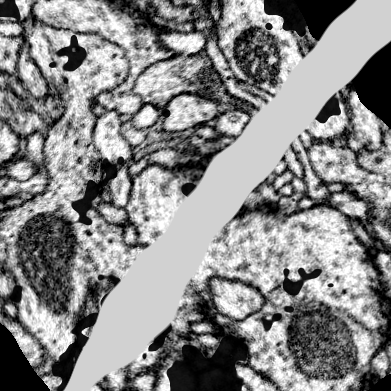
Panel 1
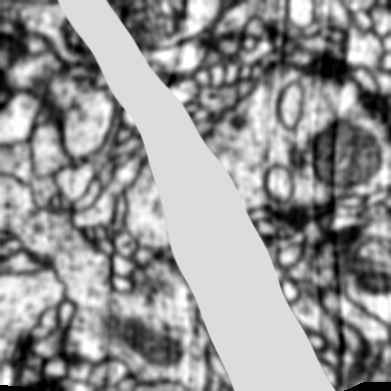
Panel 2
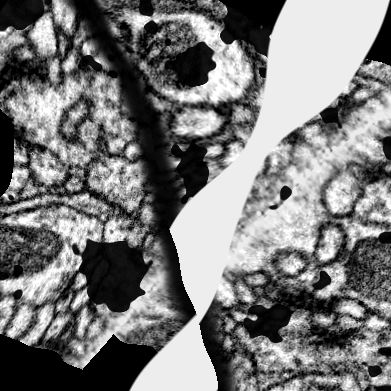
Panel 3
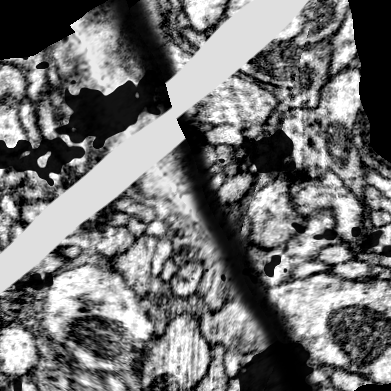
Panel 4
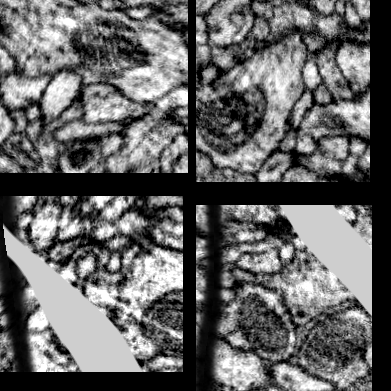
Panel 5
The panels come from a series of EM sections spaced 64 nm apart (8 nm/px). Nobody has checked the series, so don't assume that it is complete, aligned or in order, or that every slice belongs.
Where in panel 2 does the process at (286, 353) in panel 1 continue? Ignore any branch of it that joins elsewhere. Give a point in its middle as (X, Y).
(334, 134)

